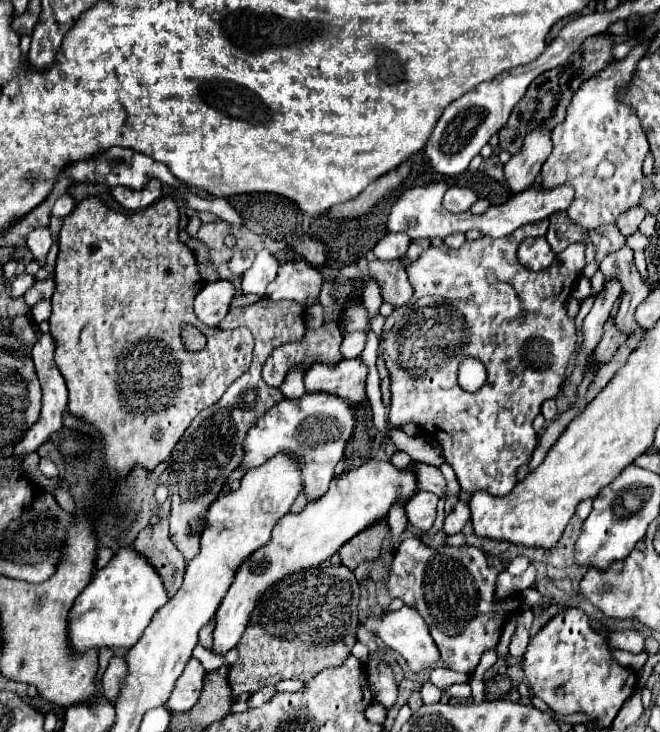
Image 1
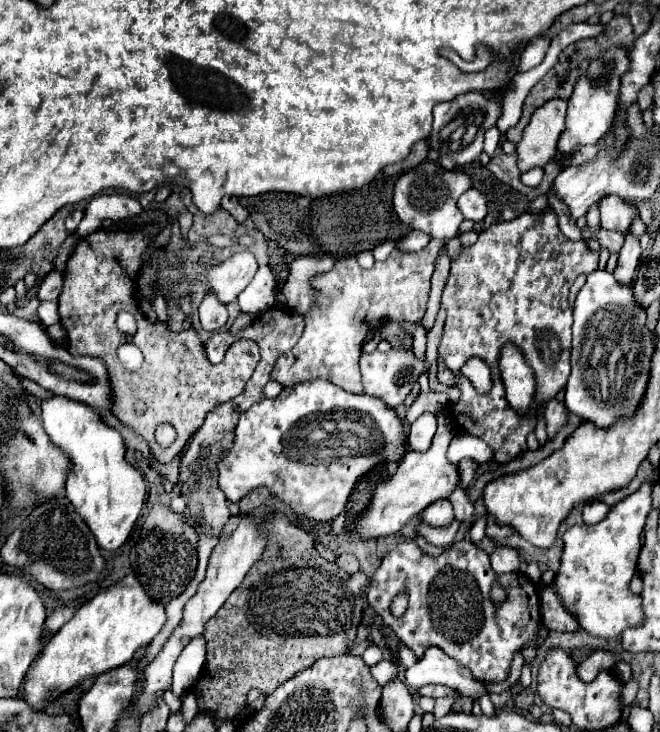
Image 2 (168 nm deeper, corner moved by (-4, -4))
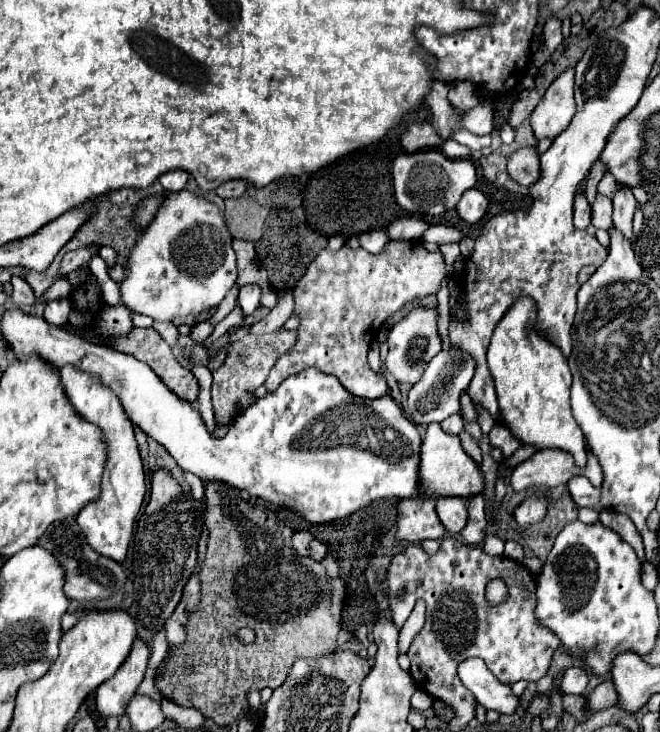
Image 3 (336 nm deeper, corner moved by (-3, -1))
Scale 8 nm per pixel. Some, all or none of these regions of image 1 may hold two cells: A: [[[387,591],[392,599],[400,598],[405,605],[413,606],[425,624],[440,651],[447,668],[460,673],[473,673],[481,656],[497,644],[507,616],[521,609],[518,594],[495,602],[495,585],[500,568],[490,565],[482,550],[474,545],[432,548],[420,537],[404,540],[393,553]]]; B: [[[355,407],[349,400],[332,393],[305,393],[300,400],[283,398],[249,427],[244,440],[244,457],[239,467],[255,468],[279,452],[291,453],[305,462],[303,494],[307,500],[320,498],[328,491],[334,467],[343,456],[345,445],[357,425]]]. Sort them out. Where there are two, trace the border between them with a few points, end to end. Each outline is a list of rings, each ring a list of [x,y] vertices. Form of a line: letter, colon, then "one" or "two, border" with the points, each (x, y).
A: one
B: one

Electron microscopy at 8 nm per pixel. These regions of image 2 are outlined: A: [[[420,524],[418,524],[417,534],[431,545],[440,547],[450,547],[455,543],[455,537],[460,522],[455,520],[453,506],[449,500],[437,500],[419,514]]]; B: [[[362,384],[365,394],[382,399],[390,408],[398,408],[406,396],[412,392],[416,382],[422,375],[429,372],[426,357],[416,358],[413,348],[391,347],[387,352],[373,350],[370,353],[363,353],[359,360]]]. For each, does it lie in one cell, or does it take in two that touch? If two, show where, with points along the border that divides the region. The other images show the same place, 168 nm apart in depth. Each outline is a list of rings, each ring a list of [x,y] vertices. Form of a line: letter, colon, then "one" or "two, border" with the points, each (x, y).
A: two, border (454, 518), (446, 526), (434, 526), (420, 519)
B: one

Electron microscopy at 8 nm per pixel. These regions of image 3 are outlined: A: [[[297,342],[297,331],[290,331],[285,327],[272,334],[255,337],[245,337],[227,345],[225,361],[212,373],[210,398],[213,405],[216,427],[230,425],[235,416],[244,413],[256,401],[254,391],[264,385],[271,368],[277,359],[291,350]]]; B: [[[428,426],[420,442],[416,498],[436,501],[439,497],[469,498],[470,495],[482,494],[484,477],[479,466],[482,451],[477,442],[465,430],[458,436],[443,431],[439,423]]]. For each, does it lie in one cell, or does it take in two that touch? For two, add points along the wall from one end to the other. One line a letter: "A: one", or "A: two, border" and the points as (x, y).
A: one
B: two, border (458, 436), (463, 450), (478, 465)

